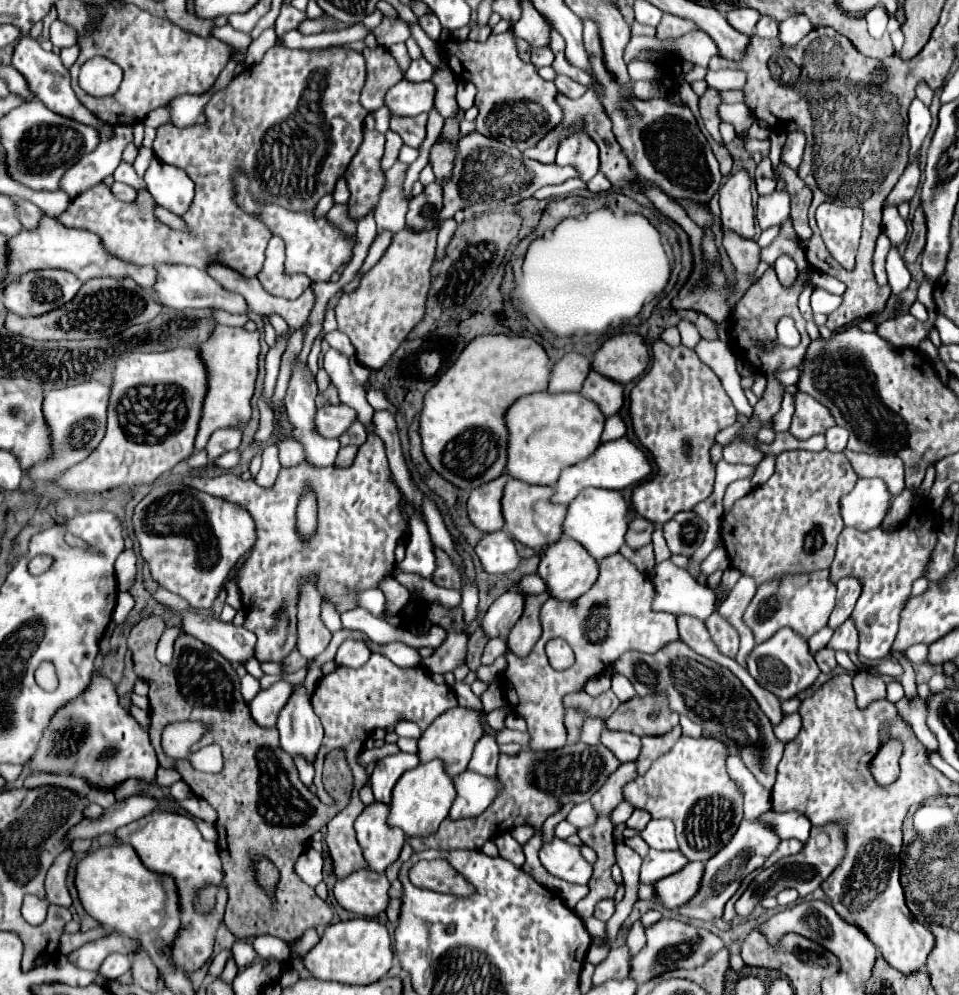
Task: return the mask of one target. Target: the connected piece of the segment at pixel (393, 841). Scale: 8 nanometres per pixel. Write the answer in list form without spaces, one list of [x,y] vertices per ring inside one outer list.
[[[373,803],[355,821],[357,841],[363,849],[363,857],[371,871],[383,873],[393,861],[397,861],[399,851],[405,843],[405,833],[393,829],[389,823],[389,805]]]

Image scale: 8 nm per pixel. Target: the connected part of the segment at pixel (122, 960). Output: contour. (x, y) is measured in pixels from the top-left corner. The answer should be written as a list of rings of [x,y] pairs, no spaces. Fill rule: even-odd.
[[[111,953],[105,957],[105,961],[101,963],[101,975],[105,979],[117,979],[119,975],[127,973],[131,969],[131,959],[125,957],[125,955],[119,955],[119,953]]]

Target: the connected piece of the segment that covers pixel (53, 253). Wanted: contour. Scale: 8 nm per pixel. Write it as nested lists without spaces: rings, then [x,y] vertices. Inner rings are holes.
[[[51,217],[41,219],[37,231],[23,229],[19,235],[11,237],[11,267],[7,271],[7,279],[3,285],[11,283],[19,275],[33,269],[69,269],[75,271],[75,275],[79,275],[81,281],[89,281],[93,277],[117,277],[117,279],[129,277],[147,289],[155,283],[155,271],[151,267],[137,267],[129,261],[123,261],[103,247],[99,235],[93,235],[91,231],[85,229],[67,227]]]

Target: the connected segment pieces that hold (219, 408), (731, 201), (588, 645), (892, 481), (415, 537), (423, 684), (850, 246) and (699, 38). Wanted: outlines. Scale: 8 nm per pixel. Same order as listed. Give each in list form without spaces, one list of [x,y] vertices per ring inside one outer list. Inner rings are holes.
[[[219,325],[215,335],[203,343],[201,355],[209,367],[209,391],[207,403],[203,405],[203,419],[199,423],[199,433],[195,439],[195,451],[203,451],[211,433],[227,427],[241,427],[251,419],[251,397],[255,393],[257,381],[257,359],[261,353],[261,333],[249,333],[239,327]]]
[[[745,169],[725,179],[719,189],[719,205],[723,227],[737,231],[741,237],[753,239],[755,209],[751,203],[751,177]]]
[[[615,553],[599,563],[597,583],[575,601],[549,599],[541,607],[543,635],[527,657],[517,657],[513,651],[505,653],[507,669],[502,674],[503,693],[509,707],[517,711],[529,727],[531,749],[553,751],[567,743],[567,731],[563,727],[561,699],[567,693],[577,691],[587,679],[603,673],[625,651],[657,653],[667,641],[679,639],[677,621],[671,613],[651,611],[653,587],[647,575],[639,573],[621,553]],[[561,637],[575,651],[575,665],[565,671],[551,671],[545,655],[549,639]]]
[[[843,451],[849,463],[853,465],[859,477],[877,477],[883,479],[889,489],[893,489],[893,497],[905,491],[905,471],[903,461],[895,459],[895,455],[871,455],[871,453],[855,453]]]
[[[406,501],[405,508],[409,515],[409,541],[407,541],[407,555],[397,567],[404,572],[421,573],[423,577],[431,579],[433,573],[433,543],[423,519],[417,519],[417,509]]]
[[[371,653],[371,659],[359,669],[337,667],[333,673],[323,676],[311,697],[311,705],[325,729],[321,749],[313,761],[313,767],[315,767],[313,783],[317,787],[317,797],[323,803],[329,803],[329,795],[325,793],[323,783],[321,783],[321,765],[323,765],[323,757],[329,751],[333,751],[335,747],[345,749],[349,767],[353,769],[355,783],[367,785],[369,775],[367,775],[367,769],[359,763],[359,755],[361,755],[365,739],[375,729],[393,727],[399,719],[417,721],[421,729],[427,729],[435,721],[435,717],[439,717],[447,709],[457,705],[457,697],[451,687],[437,685],[421,665],[399,667],[385,655]]]
[[[823,203],[817,209],[817,227],[829,253],[847,269],[853,269],[857,257],[863,215],[859,207],[839,207]]]
[[[699,29],[691,31],[683,37],[677,37],[677,39],[633,37],[631,43],[627,45],[627,51],[625,51],[625,63],[629,63],[633,59],[633,55],[639,53],[641,49],[663,49],[663,51],[675,49],[675,53],[679,53],[681,59],[691,61],[691,63],[701,65],[701,67],[707,67],[709,59],[719,53],[713,39],[707,33],[699,31]]]

